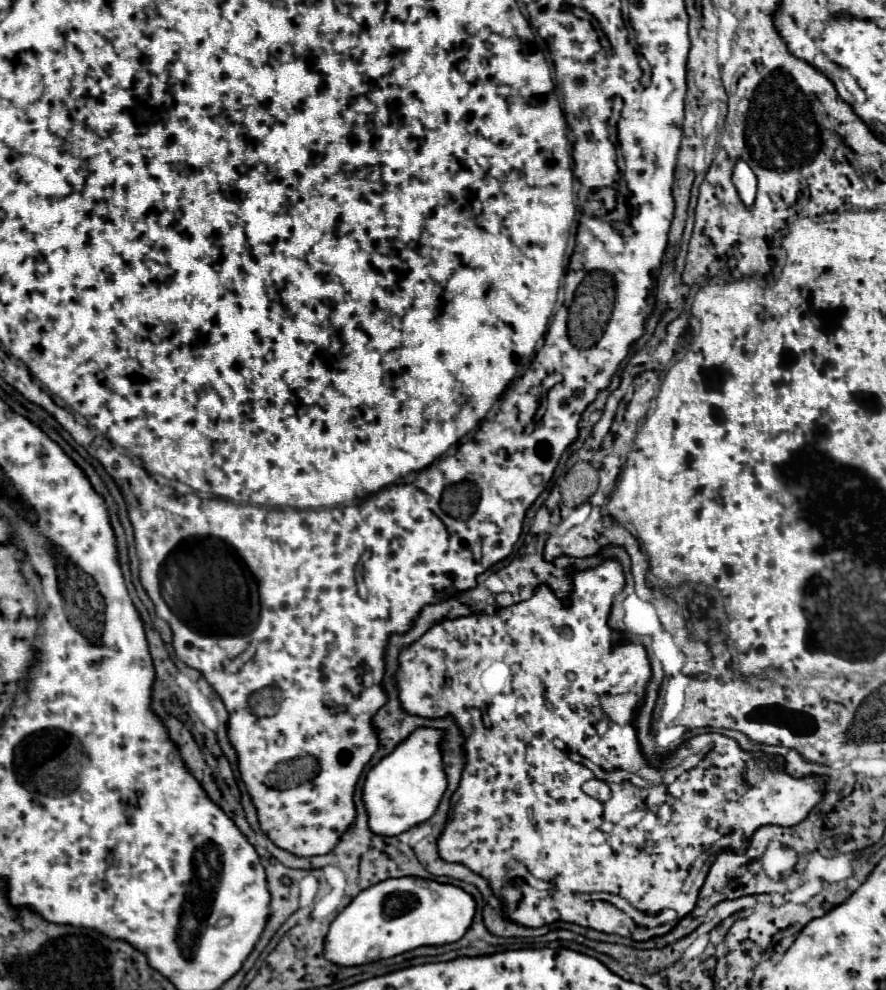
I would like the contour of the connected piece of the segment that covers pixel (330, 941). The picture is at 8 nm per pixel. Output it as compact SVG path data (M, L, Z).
M420 877L380 881L360 891L330 923L324 955L336 965L364 965L412 951L422 945L444 945L464 937L476 913L476 901L462 887Z

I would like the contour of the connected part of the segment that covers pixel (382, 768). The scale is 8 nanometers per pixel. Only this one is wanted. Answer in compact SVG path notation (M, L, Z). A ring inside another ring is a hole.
M420 727L368 771L364 783L364 803L368 823L374 833L390 837L400 835L410 827L428 821L436 813L438 803L448 787L444 763L440 761L440 737L444 737L442 729Z

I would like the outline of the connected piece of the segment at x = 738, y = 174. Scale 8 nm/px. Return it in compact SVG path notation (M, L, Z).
M744 161L736 163L732 181L734 181L734 185L738 189L738 195L744 201L744 205L752 207L754 197L756 197L756 175L752 173L752 169Z

